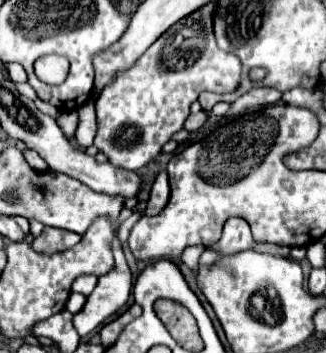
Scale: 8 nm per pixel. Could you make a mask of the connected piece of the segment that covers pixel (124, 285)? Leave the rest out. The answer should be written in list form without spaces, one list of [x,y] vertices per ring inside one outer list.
[[[117,230],[114,231],[112,253],[115,259],[113,271],[109,271],[109,275],[99,277],[97,287],[87,297],[87,303],[73,317],[73,325],[79,337],[85,337],[93,329],[97,329],[107,317],[121,309],[131,295],[131,270],[127,267],[125,255],[121,251]]]

